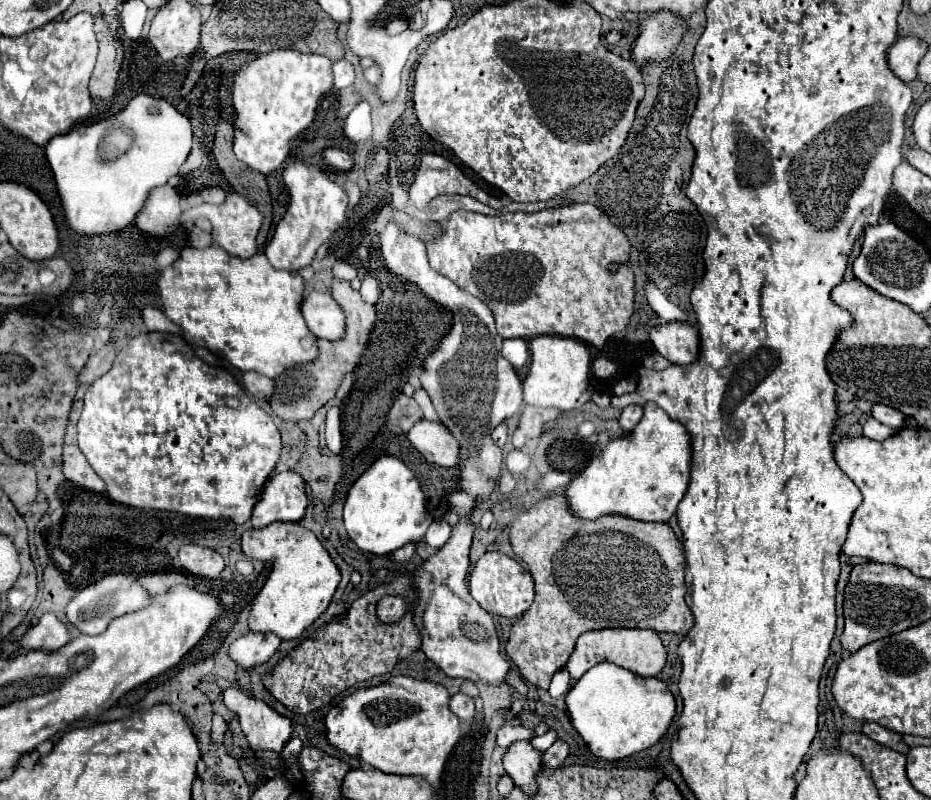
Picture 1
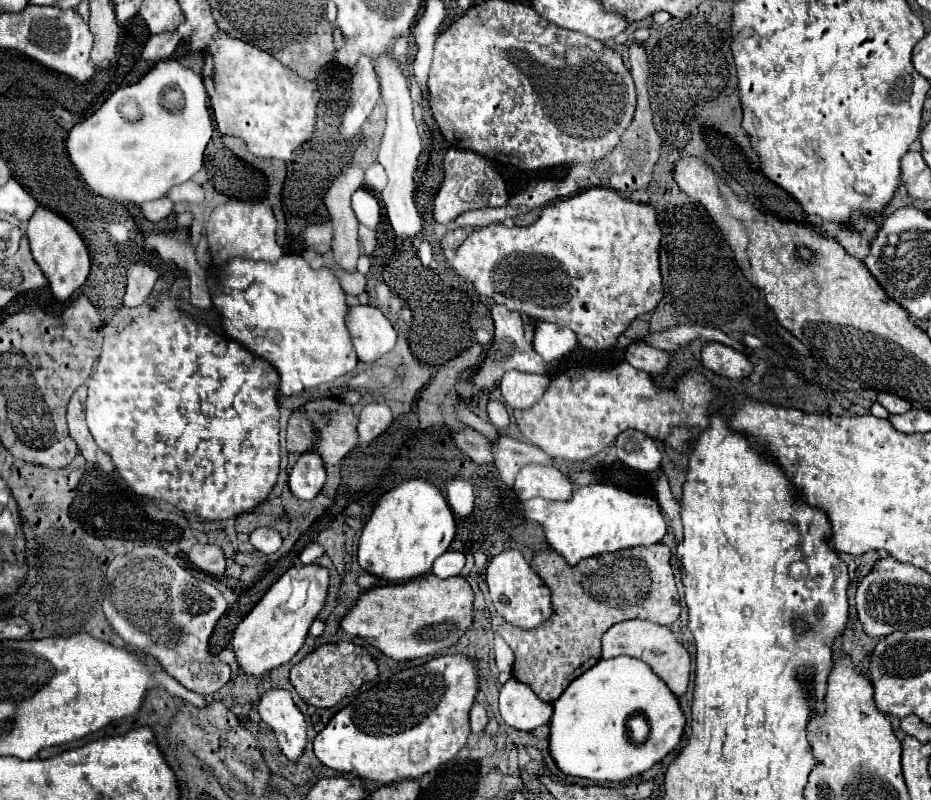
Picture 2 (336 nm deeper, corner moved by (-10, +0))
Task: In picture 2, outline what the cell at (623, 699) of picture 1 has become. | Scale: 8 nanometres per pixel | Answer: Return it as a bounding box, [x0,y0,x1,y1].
[550,656,686,782]

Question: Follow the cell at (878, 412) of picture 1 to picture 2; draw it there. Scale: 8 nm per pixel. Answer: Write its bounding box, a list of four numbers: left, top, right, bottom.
[878,394,912,414]

